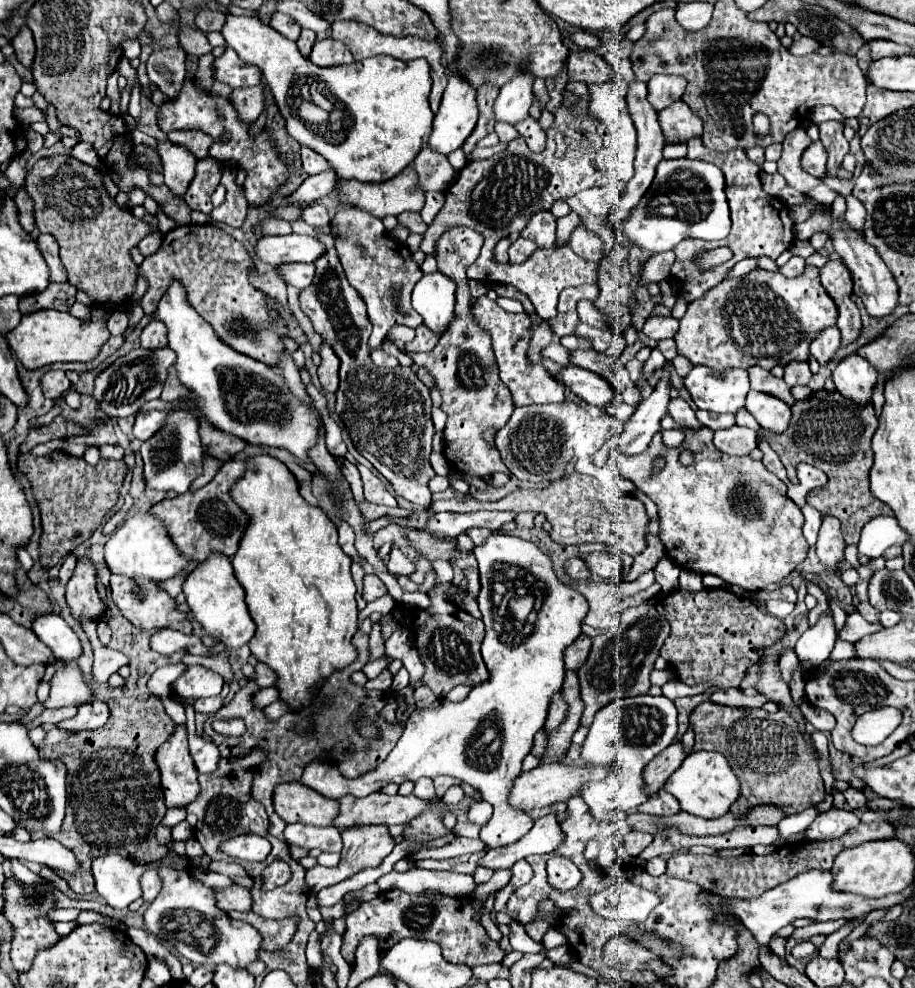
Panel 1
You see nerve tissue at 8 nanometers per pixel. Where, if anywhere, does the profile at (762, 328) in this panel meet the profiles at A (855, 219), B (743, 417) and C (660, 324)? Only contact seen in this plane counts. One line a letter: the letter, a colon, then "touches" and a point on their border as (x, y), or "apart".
A: apart
B: apart
C: touches (677, 330)

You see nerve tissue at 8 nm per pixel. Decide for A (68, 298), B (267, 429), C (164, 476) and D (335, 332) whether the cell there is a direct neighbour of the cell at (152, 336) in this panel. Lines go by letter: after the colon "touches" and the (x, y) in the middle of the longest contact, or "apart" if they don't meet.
A: apart
B: touches (165, 327)
C: apart
D: apart

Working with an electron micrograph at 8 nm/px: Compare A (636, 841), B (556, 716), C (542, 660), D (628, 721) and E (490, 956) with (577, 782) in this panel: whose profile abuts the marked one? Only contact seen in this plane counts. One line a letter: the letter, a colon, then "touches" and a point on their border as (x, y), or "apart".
A: apart
B: apart
C: touches (508, 795)
D: touches (598, 779)
E: apart

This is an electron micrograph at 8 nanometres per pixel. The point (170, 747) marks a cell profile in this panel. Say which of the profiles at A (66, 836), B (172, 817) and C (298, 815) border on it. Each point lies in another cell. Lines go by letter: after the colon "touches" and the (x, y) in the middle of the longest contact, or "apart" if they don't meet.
A: touches (158, 769)
B: touches (175, 806)
C: apart

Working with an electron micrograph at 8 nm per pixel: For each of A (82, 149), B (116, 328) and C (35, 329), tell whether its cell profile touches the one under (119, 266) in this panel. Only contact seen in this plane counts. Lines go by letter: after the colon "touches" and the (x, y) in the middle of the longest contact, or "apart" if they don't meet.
A: touches (82, 161)
B: touches (118, 310)
C: touches (102, 307)

